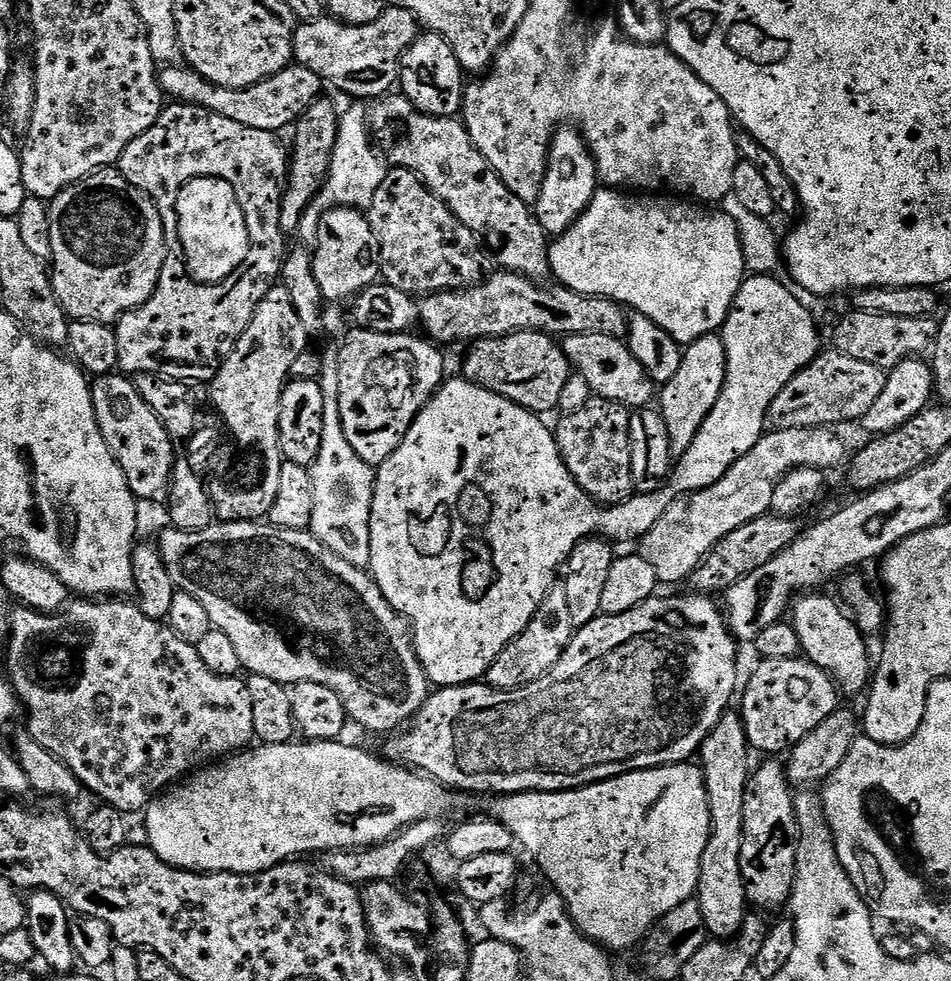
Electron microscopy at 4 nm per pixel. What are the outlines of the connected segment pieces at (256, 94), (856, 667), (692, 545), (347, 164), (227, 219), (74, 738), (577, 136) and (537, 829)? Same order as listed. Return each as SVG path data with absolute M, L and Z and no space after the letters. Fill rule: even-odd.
M295 62L288 65L278 74L266 78L249 88L223 88L210 83L202 74L187 66L168 66L159 73L160 89L165 97L181 104L196 104L199 108L222 114L222 118L231 118L233 122L242 122L254 130L266 130L277 134L283 128L291 129L305 111L321 99L326 85L314 74L314 70L302 67Z
M822 594L801 595L790 608L790 623L800 639L800 651L836 683L845 697L856 696L869 687L874 675L874 660L868 657L869 641L835 599L818 595Z
M831 427L765 431L758 446L754 446L750 454L738 458L738 462L734 462L734 466L730 466L730 470L726 470L726 474L722 474L722 478L718 478L714 486L696 490L696 493L689 498L688 504L684 500L676 500L661 516L659 513L654 519L654 530L650 530L650 534L646 534L642 541L642 547L644 547L642 555L646 562L650 562L650 566L654 566L657 581L661 585L683 585L692 575L692 571L704 561L708 551L718 546L718 542L722 542L726 534L738 530L738 526L746 526L746 522L754 522L754 518L769 515L772 512L774 490L778 482L786 478L786 474L799 468L829 470L828 468L838 467L844 460L844 444L832 432L835 431Z
M362 100L352 103L348 110L341 113L338 121L337 140L331 153L329 171L324 183L311 205L304 211L299 228L298 238L308 244L315 243L320 217L330 209L358 208L366 210L374 200L375 191L382 186L382 181L388 171L387 165L375 150L371 136L371 109Z
M192 179L177 191L177 228L186 271L199 284L217 285L244 262L250 242L234 188L221 179Z
M76 598L73 599L60 612L35 612L33 608L25 608L16 606L11 609L8 618L8 642L6 651L8 651L8 661L6 667L8 669L8 683L12 685L12 691L15 692L17 701L28 711L28 724L26 730L34 738L34 742L38 742L38 746L46 746L46 750L50 750L50 754L54 754L61 762L70 770L70 774L74 774L74 778L78 778L81 789L93 792L97 796L97 801L103 802L109 808L117 808L119 812L125 814L139 813L141 810L147 809L148 805L161 795L169 786L175 785L177 782L183 781L189 774L195 773L197 770L213 763L219 762L241 750L247 749L254 740L254 709L250 707L250 690L247 683L243 679L235 676L216 676L214 670L210 670L206 666L206 662L202 662L202 658L198 658L198 650L196 645L187 644L182 638L178 638L178 634L174 634L174 630L169 628L167 623L151 620L146 618L146 614L142 614L142 610L135 603L129 602L124 598Z
M575 126L557 128L552 135L552 144L548 147L548 169L544 175L542 190L534 205L536 220L542 226L544 233L550 238L555 238L566 230L570 230L570 226L574 226L574 222L578 222L578 218L584 213L586 206L590 206L590 202L601 184L600 173L596 170L596 160L592 157L592 150L589 148L587 140L584 139L584 133Z
M695 763L667 764L661 768L643 768L637 772L627 772L613 780L601 780L599 784L587 784L584 788L569 788L566 792L514 792L499 797L495 815L505 826L516 835L521 845L528 847L532 860L544 871L544 876L553 884L555 895L564 899L568 914L576 927L588 939L613 953L623 948L632 948L641 943L651 932L652 927L660 921L674 906L693 899L696 888L700 885L700 867L702 866L702 850L706 850L706 842L712 833L710 818L710 802L708 787L704 781L703 771Z

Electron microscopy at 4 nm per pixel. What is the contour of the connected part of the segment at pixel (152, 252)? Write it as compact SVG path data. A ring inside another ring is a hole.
M101 170L71 184L48 204L50 214L50 277L53 294L72 320L115 325L125 312L141 308L154 294L162 272L164 230L154 202L142 190L132 188L119 171Z

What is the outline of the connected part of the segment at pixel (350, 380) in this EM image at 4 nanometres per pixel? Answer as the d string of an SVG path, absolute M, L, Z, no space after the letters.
M356 328L338 348L338 410L342 414L342 430L348 432L346 439L362 462L373 466L386 462L398 450L414 418L444 383L444 356L440 353L443 351L424 340L407 332L382 334Z

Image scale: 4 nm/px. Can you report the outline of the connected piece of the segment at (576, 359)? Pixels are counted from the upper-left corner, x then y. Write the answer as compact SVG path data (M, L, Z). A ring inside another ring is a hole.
M574 334L563 337L562 347L575 375L586 378L593 397L618 402L629 410L647 408L657 399L658 386L646 374L646 366L634 358L627 343L606 334Z

